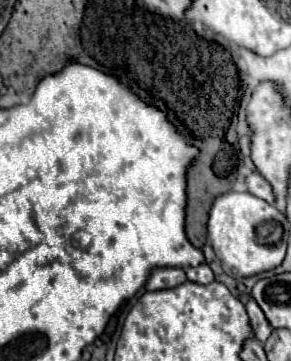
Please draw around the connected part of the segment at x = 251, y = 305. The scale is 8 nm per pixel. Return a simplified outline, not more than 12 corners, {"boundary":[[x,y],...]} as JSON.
{"boundary":[[253,298],[247,302],[249,324],[263,344],[273,332]]}

